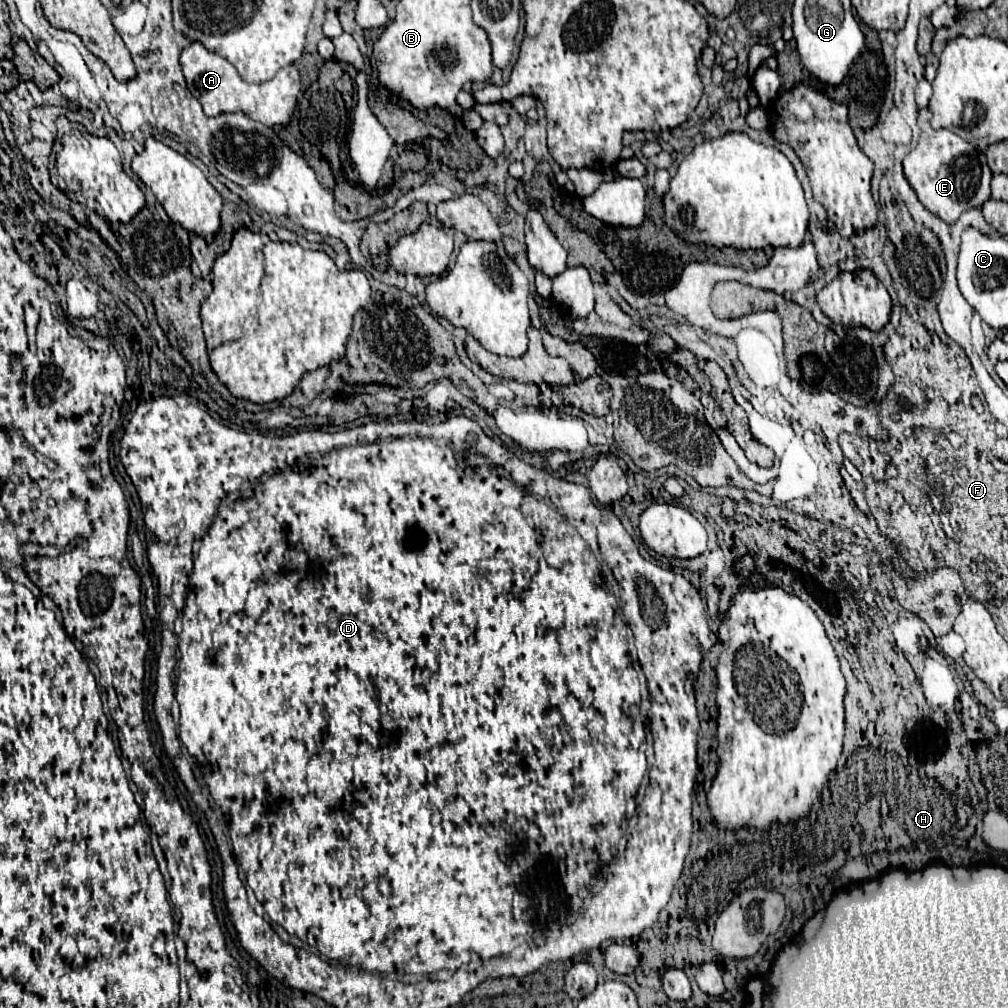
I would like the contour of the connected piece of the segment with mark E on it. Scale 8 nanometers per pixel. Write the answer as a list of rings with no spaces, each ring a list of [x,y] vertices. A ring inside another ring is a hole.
[[[919,109],[919,127],[921,137],[917,147],[905,157],[905,177],[909,185],[915,189],[919,201],[939,215],[947,223],[955,223],[963,211],[981,207],[991,197],[991,169],[983,151],[975,149],[971,143],[963,141],[957,133],[949,129],[933,129],[929,125],[931,111]]]

